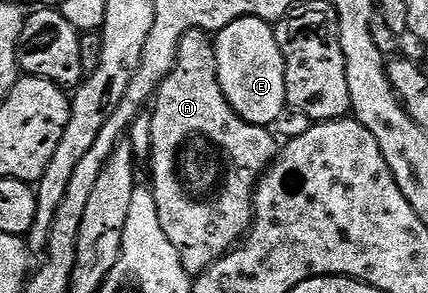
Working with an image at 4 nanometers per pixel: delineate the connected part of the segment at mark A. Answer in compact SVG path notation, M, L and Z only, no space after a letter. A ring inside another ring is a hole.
M190 31L181 37L181 45L177 49L177 61L169 77L165 77L165 81L156 91L150 113L152 149L149 156L149 163L151 163L149 186L157 205L157 218L161 221L161 229L165 232L165 237L169 237L173 249L177 249L177 257L181 257L181 265L185 265L185 273L198 277L218 259L228 255L251 230L255 187L263 172L274 163L281 147L278 142L275 144L274 137L270 135L272 132L268 128L245 121L236 113L233 105L229 105L217 73L215 45L212 36L206 31ZM192 137L208 139L222 152L225 159L227 154L227 159L231 162L228 167L226 164L225 174L222 176L217 193L210 197L193 197L192 192L187 190L182 178L177 174L181 167L179 160L181 152Z

